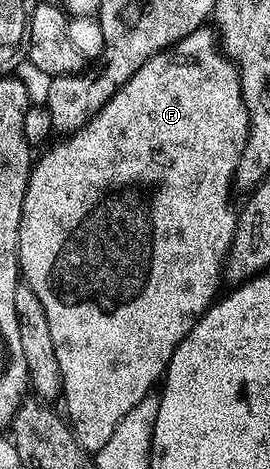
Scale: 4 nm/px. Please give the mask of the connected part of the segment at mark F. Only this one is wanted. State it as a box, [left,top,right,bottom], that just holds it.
[18,25,249,453]

